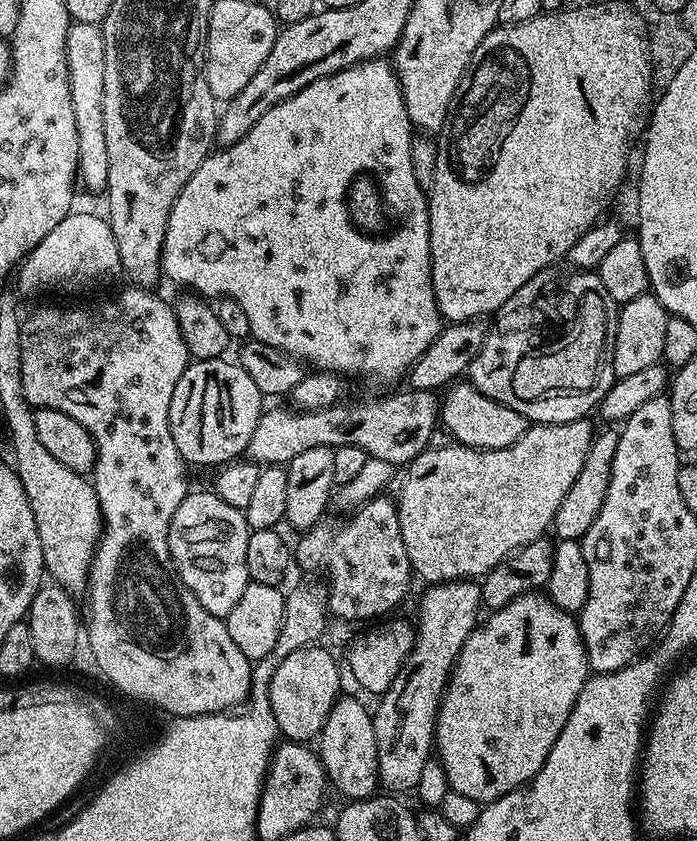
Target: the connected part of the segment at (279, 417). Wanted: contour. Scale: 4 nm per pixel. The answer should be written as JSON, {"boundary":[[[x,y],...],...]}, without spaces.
{"boundary":[[[435,391],[396,392],[369,404],[344,404],[312,411],[268,408],[261,411],[258,426],[250,434],[246,456],[251,463],[261,466],[286,466],[298,454],[321,444],[327,448],[358,446],[374,459],[395,466],[407,466],[412,459],[433,443],[432,431],[438,428],[438,396]]]}

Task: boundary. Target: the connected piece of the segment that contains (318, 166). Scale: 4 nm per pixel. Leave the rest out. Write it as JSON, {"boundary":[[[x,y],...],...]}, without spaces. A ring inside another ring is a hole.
{"boundary":[[[384,58],[375,60],[364,60],[361,64],[355,64],[349,68],[344,68],[341,72],[335,72],[329,76],[318,78],[310,82],[302,90],[298,90],[290,98],[278,102],[238,142],[221,147],[213,151],[194,170],[190,182],[182,186],[174,206],[170,210],[170,218],[166,226],[166,238],[164,239],[164,260],[180,260],[180,272],[184,275],[184,280],[189,284],[193,293],[204,298],[219,298],[229,296],[246,310],[246,319],[250,321],[250,333],[255,339],[261,340],[266,346],[274,346],[279,352],[287,352],[290,356],[295,356],[301,362],[309,360],[311,367],[316,370],[335,372],[341,377],[365,376],[368,380],[381,380],[388,384],[391,380],[402,377],[409,371],[412,365],[436,338],[442,329],[442,317],[438,310],[438,302],[434,298],[434,286],[432,285],[432,255],[430,254],[430,226],[428,225],[428,197],[425,189],[421,188],[418,178],[414,178],[414,166],[410,166],[410,150],[414,139],[414,129],[408,120],[408,111],[402,98],[400,84],[396,81],[396,73],[389,61]],[[294,144],[298,144],[300,152],[306,148],[308,154],[294,154]],[[356,174],[356,188],[358,188],[358,198],[352,194],[352,204],[356,214],[362,214],[362,234],[368,238],[350,238],[344,234],[340,224],[330,228],[324,234],[324,268],[320,270],[320,260],[314,254],[314,248],[318,246],[320,240],[316,240],[316,224],[314,222],[314,206],[316,206],[316,190],[320,190],[322,196],[322,180],[324,184],[342,184],[342,178],[350,182]],[[374,186],[390,186],[390,194],[380,194],[384,202],[388,202],[390,196],[390,206],[394,206],[394,214],[386,212],[378,220],[378,194]],[[358,240],[370,240],[374,246],[362,246]]]}

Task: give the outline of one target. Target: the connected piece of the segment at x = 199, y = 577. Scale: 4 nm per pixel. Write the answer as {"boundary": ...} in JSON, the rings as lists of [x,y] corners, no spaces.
{"boundary":[[[189,491],[168,527],[168,555],[180,583],[189,588],[211,616],[227,618],[250,583],[246,570],[246,542],[250,529],[239,508],[222,502],[215,491]]]}

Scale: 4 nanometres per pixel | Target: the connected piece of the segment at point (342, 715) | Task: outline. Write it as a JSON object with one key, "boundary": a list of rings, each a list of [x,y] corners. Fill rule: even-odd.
{"boundary":[[[341,695],[322,726],[318,737],[319,744],[318,755],[328,776],[328,783],[345,796],[345,801],[369,800],[371,796],[377,795],[380,759],[369,705],[367,708],[366,705],[359,704],[354,697]]]}

